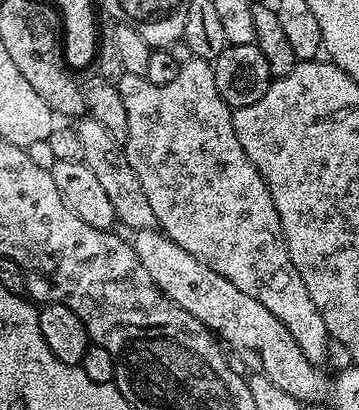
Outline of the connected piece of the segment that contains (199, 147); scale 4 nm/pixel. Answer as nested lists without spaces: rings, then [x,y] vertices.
[[[194,57],[192,61],[188,61],[181,67],[179,75],[175,75],[175,79],[171,79],[171,83],[156,85],[144,76],[141,77],[125,72],[115,84],[119,95],[123,95],[123,104],[127,107],[129,134],[125,142],[123,142],[125,157],[127,163],[131,165],[132,171],[138,176],[139,183],[142,184],[143,192],[147,195],[147,200],[155,213],[160,232],[170,237],[175,243],[179,243],[179,247],[183,247],[183,251],[195,255],[197,261],[207,263],[207,267],[211,267],[211,271],[215,271],[219,275],[223,275],[223,279],[235,283],[235,287],[239,287],[239,291],[251,295],[251,299],[259,299],[259,303],[263,303],[263,307],[267,307],[267,311],[271,311],[271,315],[275,315],[275,319],[279,319],[283,323],[283,327],[287,327],[287,331],[291,331],[291,339],[295,339],[295,343],[299,343],[305,358],[312,365],[324,366],[327,361],[327,347],[331,338],[327,327],[323,323],[323,315],[319,315],[319,307],[315,307],[311,294],[307,292],[307,286],[303,284],[303,279],[299,279],[299,271],[295,271],[295,263],[291,263],[291,255],[287,251],[287,243],[279,223],[279,211],[275,211],[275,203],[271,199],[271,191],[267,187],[265,180],[259,175],[255,163],[251,163],[251,159],[247,159],[247,151],[243,151],[243,147],[239,147],[239,139],[235,139],[233,110],[219,95],[219,87],[215,87],[212,64]]]

